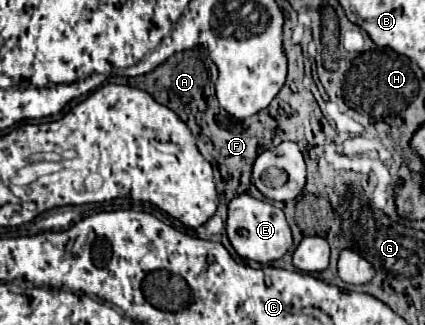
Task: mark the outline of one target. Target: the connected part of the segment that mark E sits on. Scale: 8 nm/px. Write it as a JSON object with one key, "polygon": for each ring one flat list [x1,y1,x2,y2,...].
{"polygon":[[237,196,229,202,227,236,229,236,229,242,233,244,235,252,241,258,249,258,249,260,255,260,261,264,281,258,293,246,291,230,285,220,283,210,271,206,265,200,257,200,253,196]]}

